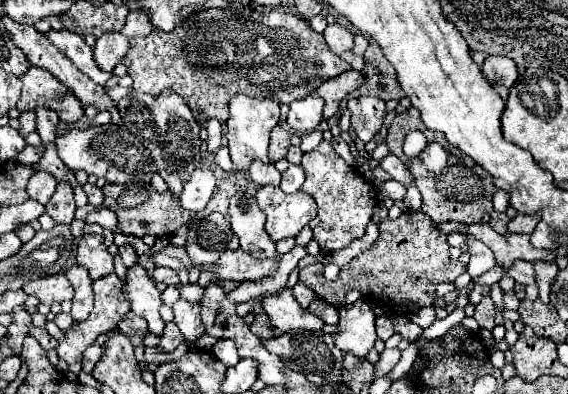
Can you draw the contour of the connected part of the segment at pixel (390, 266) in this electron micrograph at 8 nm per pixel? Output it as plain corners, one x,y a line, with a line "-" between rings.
404,211
398,219
384,219
380,225
380,237
372,243
370,249
362,251
348,265
340,269
338,279
326,281
323,276
323,265
312,263
300,269
300,283
314,289
314,293
328,301
330,305
342,305
348,291
358,289
368,299
380,301
384,305
394,305
398,309
416,309
434,305
436,285
452,283
458,275
466,271
466,267
458,261
458,265
448,255
448,235
438,231
436,223
426,217
422,211

